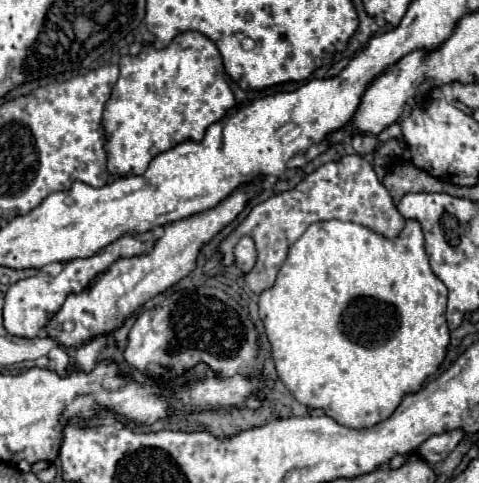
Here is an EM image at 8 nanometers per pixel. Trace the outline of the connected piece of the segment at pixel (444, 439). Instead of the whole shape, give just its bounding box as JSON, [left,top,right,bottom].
[413,431,463,465]

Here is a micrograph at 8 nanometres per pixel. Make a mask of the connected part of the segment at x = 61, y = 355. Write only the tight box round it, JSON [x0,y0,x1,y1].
[49,347,69,377]

